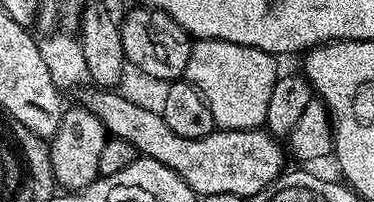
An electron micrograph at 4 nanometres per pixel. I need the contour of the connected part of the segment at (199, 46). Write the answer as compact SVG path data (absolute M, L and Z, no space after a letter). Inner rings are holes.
M201 38L193 41L190 60L184 69L184 78L206 100L221 130L254 130L264 126L270 92L278 77L277 55L262 52L256 46L243 46L226 40Z

